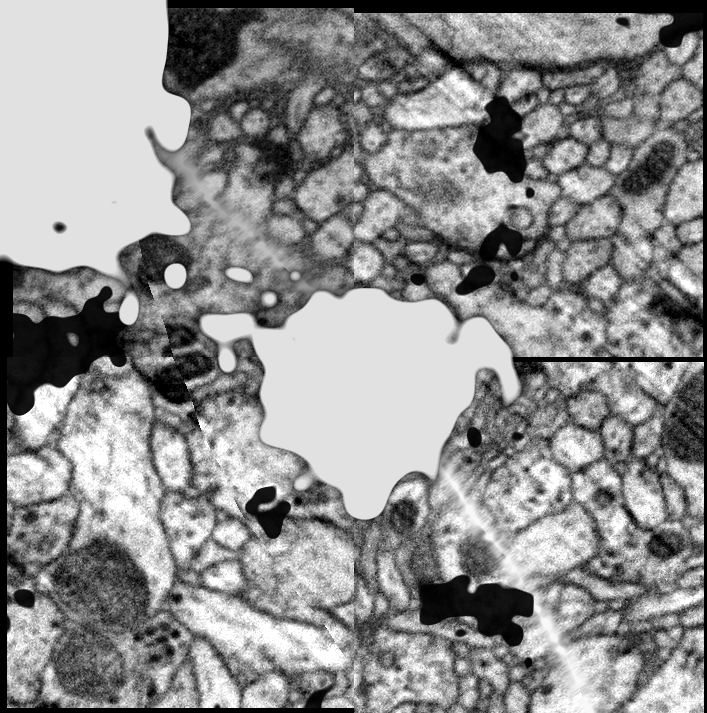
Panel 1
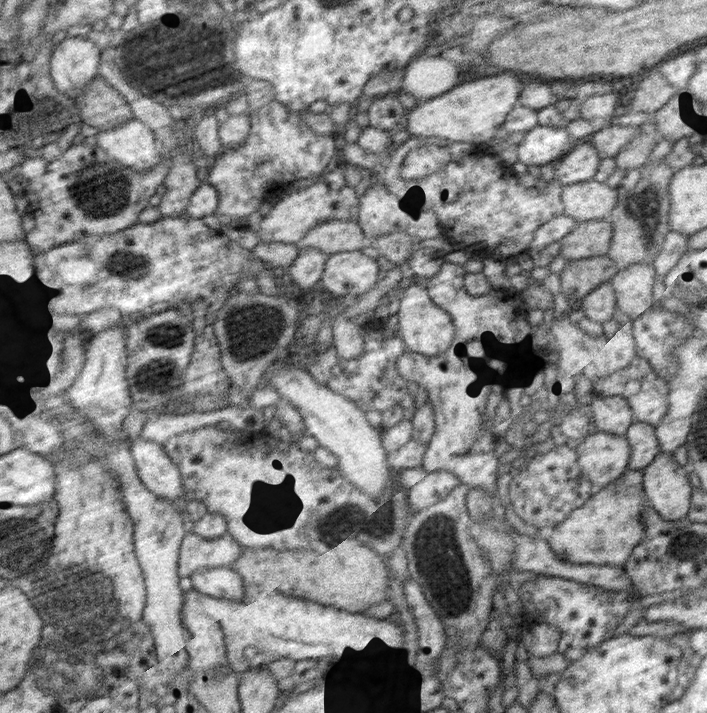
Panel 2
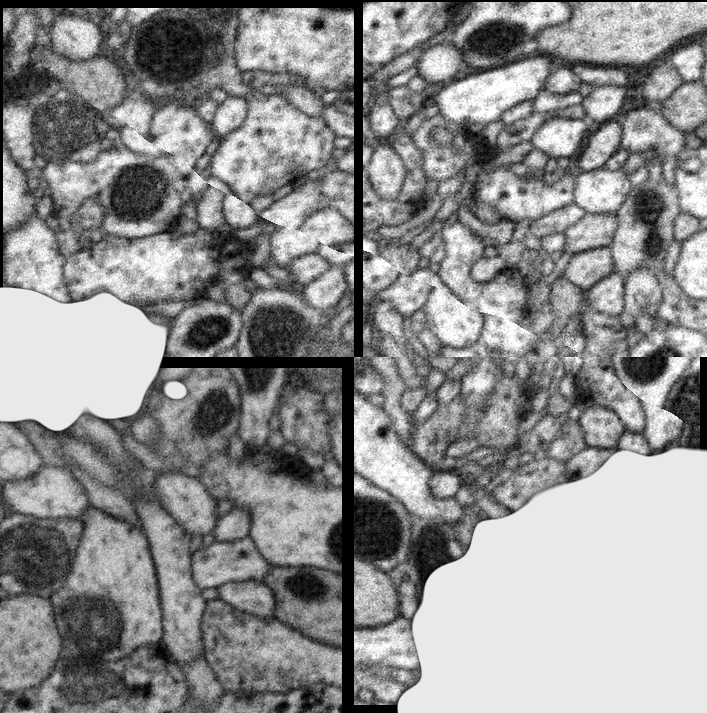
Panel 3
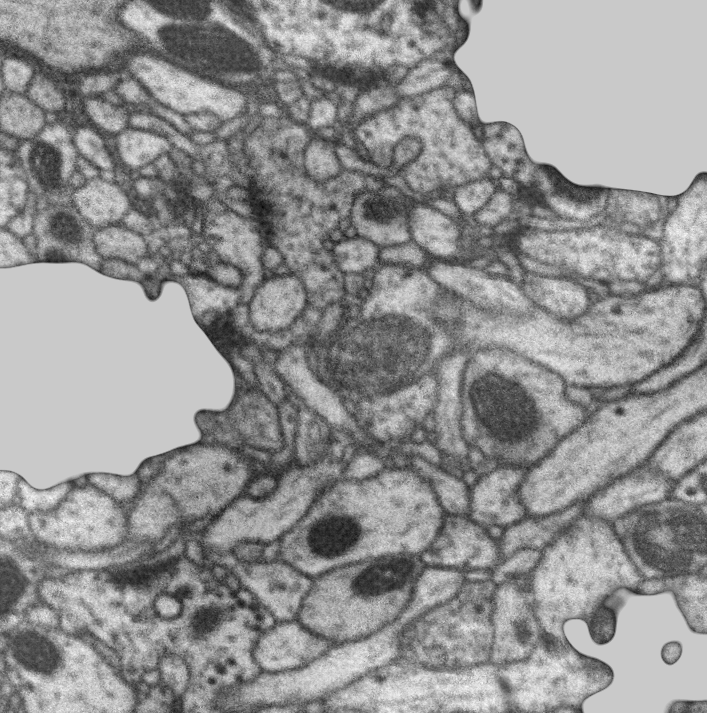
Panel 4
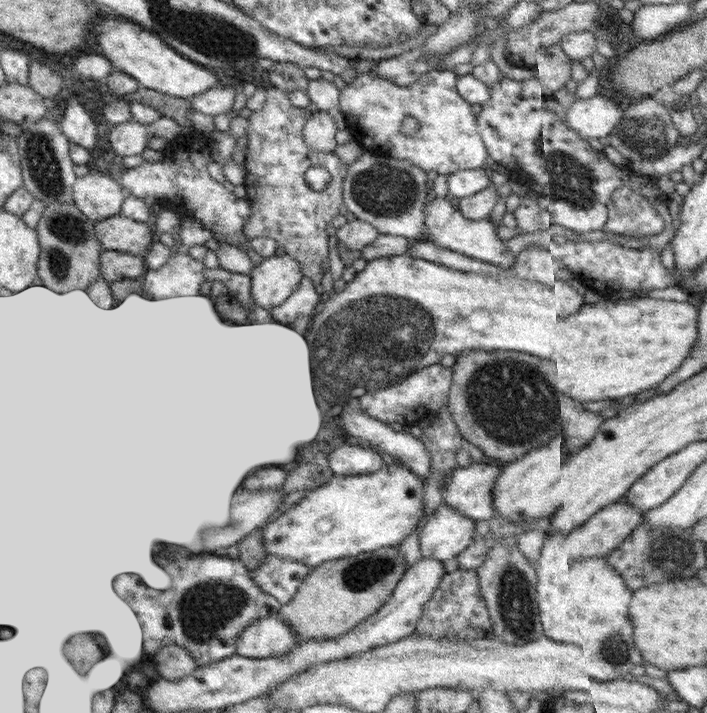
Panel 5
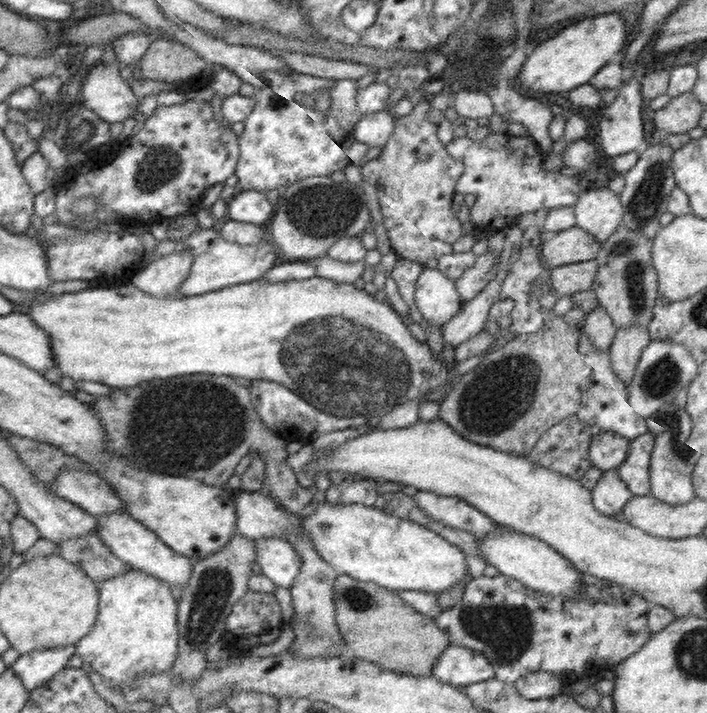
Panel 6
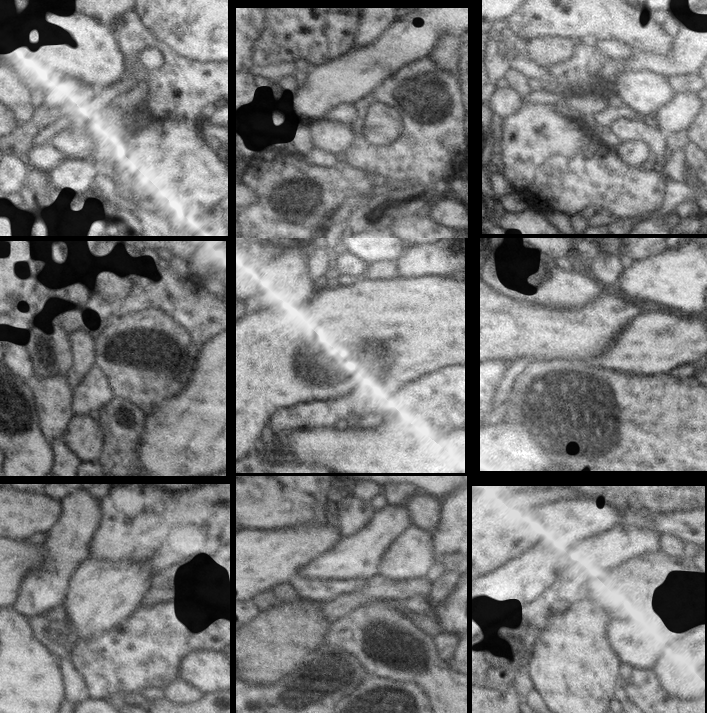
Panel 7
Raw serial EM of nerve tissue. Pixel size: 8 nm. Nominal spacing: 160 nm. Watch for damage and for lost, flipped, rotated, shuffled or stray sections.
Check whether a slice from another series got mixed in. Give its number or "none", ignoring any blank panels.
none

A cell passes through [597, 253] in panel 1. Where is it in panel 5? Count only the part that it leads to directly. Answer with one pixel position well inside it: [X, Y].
[114, 266]

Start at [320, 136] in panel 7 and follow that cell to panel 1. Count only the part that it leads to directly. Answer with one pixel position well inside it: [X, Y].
[381, 210]

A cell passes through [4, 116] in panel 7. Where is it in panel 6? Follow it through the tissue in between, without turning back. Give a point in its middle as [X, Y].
[682, 113]

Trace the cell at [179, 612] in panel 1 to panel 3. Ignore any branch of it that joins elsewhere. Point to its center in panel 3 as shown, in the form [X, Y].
[248, 653]

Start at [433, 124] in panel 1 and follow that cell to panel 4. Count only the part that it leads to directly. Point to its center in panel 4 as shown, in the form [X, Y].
[181, 90]

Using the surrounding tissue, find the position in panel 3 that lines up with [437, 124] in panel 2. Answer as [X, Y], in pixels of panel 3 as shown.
[448, 108]

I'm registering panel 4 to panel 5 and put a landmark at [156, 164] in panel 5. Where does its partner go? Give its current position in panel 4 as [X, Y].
[158, 179]

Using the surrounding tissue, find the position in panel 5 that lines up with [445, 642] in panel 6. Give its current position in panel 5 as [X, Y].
[267, 620]

